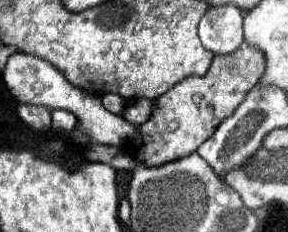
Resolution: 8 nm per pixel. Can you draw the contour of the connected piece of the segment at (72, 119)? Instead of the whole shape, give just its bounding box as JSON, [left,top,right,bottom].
[52,111,77,133]

